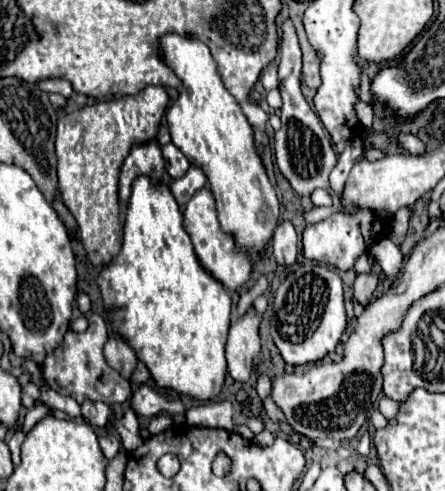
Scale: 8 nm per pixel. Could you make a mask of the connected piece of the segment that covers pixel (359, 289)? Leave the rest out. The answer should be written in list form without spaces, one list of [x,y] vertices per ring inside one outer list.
[[[368,272],[368,274],[358,274],[356,282],[354,282],[354,300],[360,302],[362,306],[368,304],[368,300],[372,300],[374,290],[378,284],[378,274]]]

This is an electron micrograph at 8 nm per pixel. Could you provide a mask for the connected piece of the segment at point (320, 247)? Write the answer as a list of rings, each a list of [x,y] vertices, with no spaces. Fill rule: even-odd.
[[[360,210],[356,214],[332,214],[324,222],[312,224],[304,230],[302,244],[304,244],[304,256],[308,260],[314,260],[318,264],[334,266],[338,270],[350,270],[356,262],[356,258],[364,252],[368,252],[372,240],[384,232],[386,226],[374,212]]]

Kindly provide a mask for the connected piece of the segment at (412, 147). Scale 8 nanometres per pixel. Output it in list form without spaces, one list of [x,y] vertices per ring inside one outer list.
[[[412,134],[400,135],[398,144],[413,155],[422,155],[426,151],[426,145],[417,136]]]

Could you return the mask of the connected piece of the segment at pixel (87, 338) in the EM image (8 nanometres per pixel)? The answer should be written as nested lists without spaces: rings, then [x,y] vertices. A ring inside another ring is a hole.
[[[88,314],[88,330],[82,334],[66,332],[62,344],[54,350],[54,364],[44,366],[48,384],[64,394],[72,396],[78,404],[90,400],[90,402],[106,402],[106,404],[124,404],[128,402],[132,390],[130,382],[124,380],[116,370],[112,370],[102,354],[102,348],[108,340],[108,326],[100,314]]]

